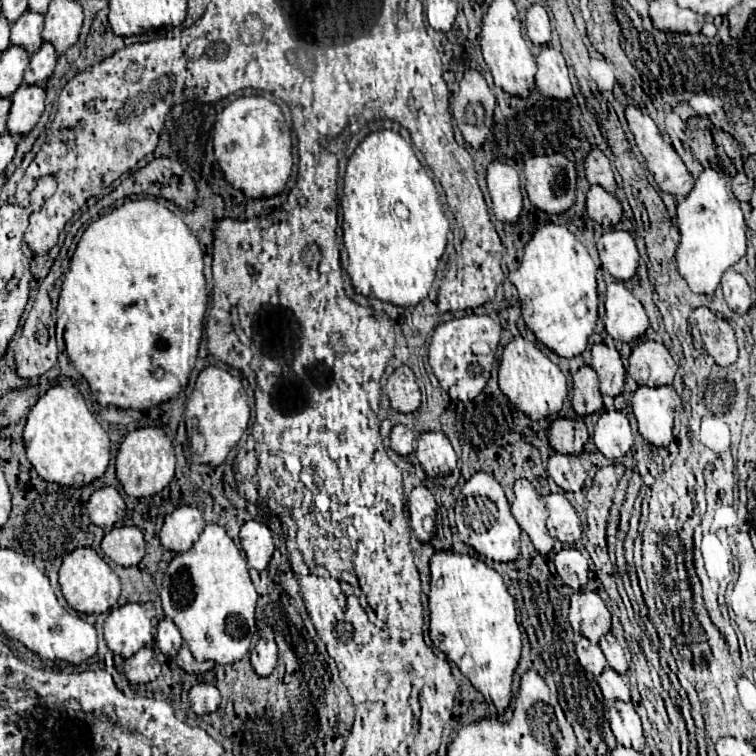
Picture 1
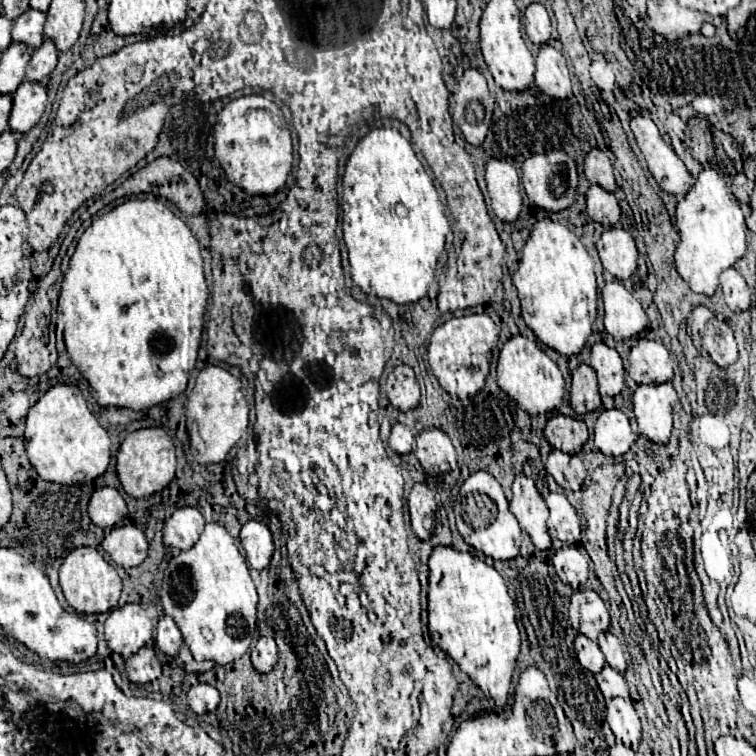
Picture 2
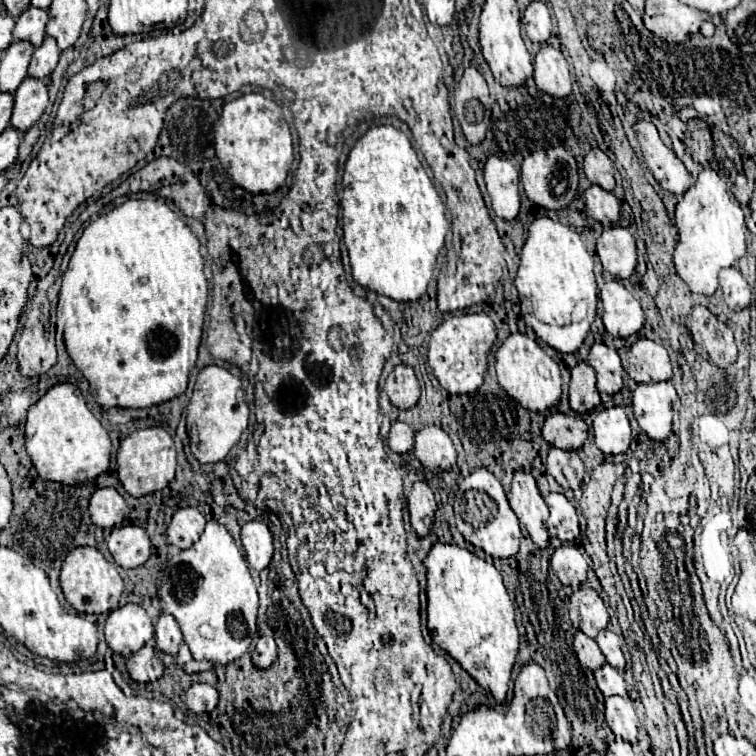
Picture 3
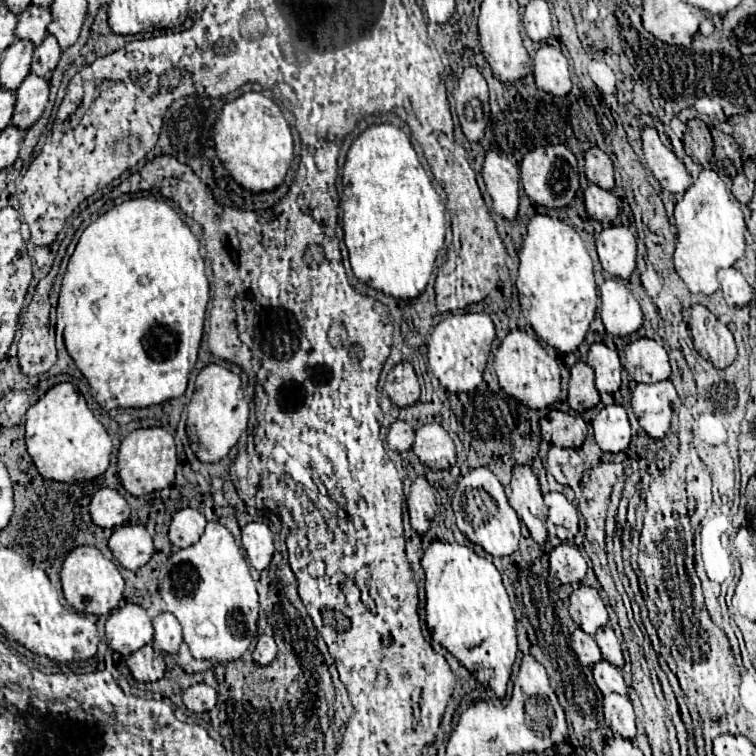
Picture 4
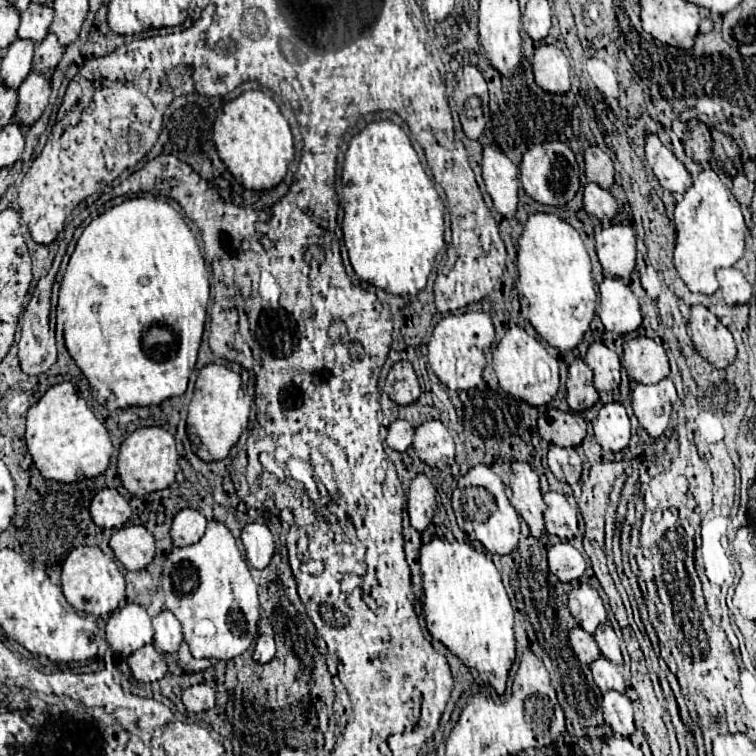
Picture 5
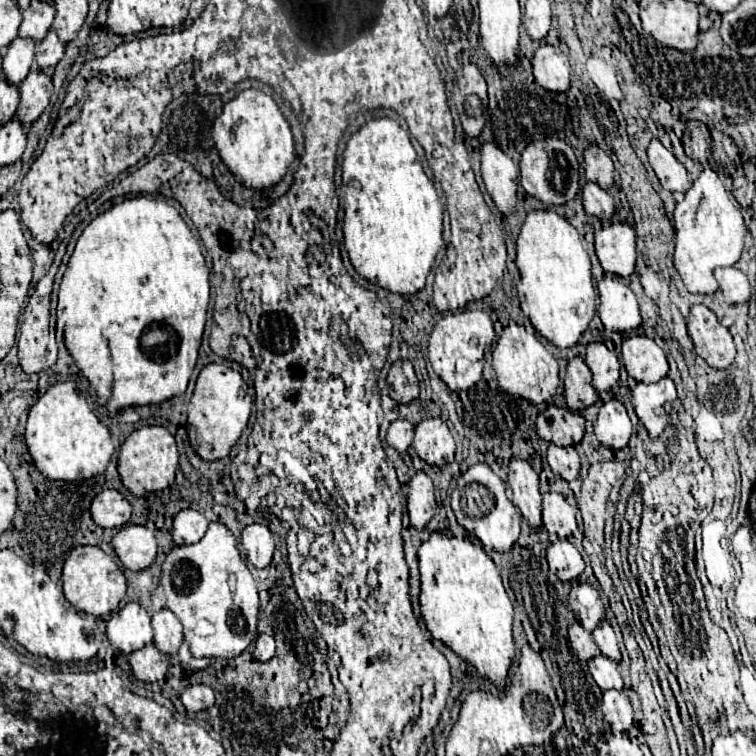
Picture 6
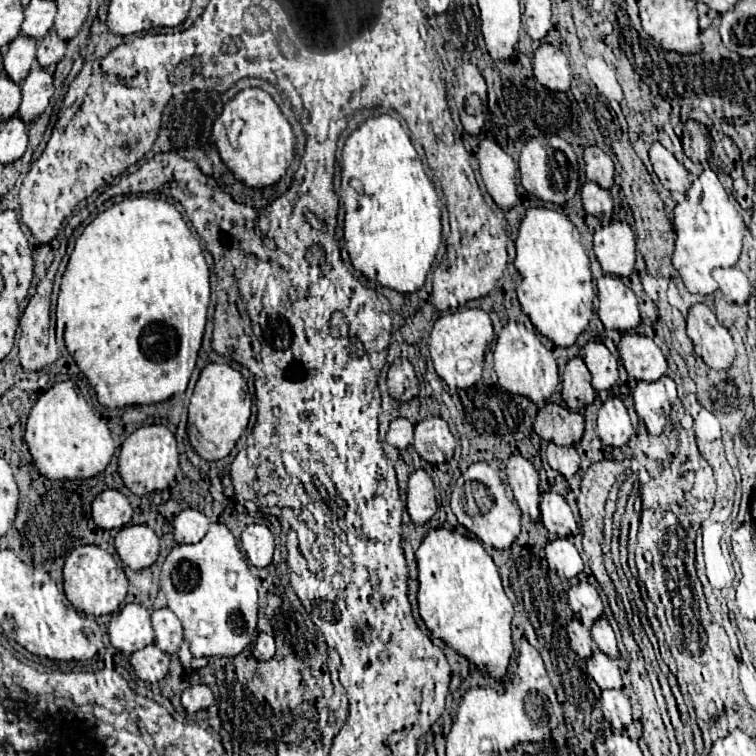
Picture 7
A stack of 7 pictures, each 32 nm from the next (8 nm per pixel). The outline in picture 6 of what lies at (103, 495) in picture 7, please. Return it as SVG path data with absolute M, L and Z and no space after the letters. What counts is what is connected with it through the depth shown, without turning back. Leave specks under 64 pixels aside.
M102 490L90 506L92 520L100 528L122 528L130 522L132 506L118 490Z

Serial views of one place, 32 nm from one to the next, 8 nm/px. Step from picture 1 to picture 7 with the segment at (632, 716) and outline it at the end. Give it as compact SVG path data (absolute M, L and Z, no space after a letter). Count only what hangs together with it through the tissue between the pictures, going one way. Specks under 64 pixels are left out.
M602 690L602 712L614 728L626 728L632 720L630 700L622 690Z

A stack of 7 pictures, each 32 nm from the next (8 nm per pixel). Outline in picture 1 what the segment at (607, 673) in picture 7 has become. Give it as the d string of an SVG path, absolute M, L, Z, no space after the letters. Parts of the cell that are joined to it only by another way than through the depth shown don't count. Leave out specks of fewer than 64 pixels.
M606 668L600 678L598 678L598 686L604 694L606 700L630 700L630 690L628 690L628 680L626 676L614 672L612 668Z

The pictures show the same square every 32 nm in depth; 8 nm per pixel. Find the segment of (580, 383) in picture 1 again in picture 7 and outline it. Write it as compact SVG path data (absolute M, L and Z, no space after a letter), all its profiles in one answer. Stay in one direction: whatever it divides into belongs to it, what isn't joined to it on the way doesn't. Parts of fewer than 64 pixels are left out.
M572 358L562 372L562 398L570 410L580 410L594 402L596 392L590 384L590 372L582 358Z

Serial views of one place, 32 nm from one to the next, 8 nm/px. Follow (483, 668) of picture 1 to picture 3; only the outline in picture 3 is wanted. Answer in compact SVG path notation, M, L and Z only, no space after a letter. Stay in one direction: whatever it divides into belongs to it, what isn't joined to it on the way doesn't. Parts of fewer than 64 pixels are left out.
M434 544L424 560L424 566L426 566L426 594L428 594L428 630L430 630L430 636L432 640L442 648L446 650L484 690L490 690L492 696L496 698L496 702L504 702L506 700L506 694L508 694L508 682L510 682L510 674L512 674L512 666L514 666L514 660L516 660L516 654L518 654L518 628L516 628L516 622L514 622L514 606L510 602L510 596L502 584L502 576L500 572L490 564L486 562L484 558L476 556L474 552L470 552L468 548L460 548L458 544Z

